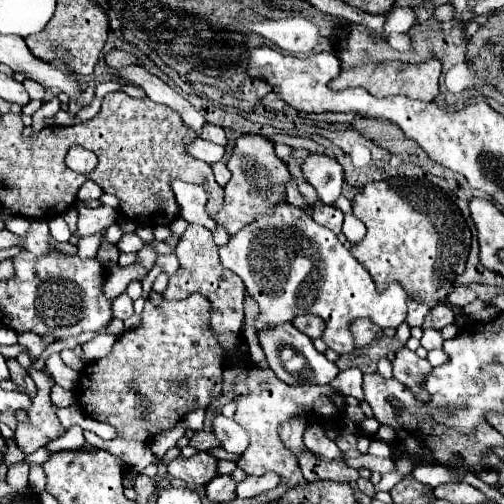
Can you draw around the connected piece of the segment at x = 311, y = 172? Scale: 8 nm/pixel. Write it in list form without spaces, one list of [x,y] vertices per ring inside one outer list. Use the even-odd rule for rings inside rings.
[[[309,154],[309,158],[303,162],[303,174],[307,182],[317,190],[323,204],[333,206],[333,202],[341,196],[343,168],[335,156]]]

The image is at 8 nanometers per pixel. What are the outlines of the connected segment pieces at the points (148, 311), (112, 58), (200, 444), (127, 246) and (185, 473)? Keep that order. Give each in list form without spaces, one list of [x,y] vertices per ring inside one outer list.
[[[191,294],[179,302],[163,300],[161,306],[153,306],[151,300],[147,300],[141,324],[135,330],[125,330],[105,358],[83,368],[73,390],[83,412],[93,420],[113,426],[117,430],[117,438],[147,444],[147,440],[153,440],[157,434],[171,430],[187,412],[207,408],[221,394],[223,374],[223,344],[211,330],[211,310],[211,302],[201,294]]]
[[[111,50],[109,54],[105,54],[105,64],[107,68],[113,68],[113,70],[119,70],[119,68],[125,68],[125,66],[131,66],[131,64],[137,64],[137,58],[129,52],[123,52],[123,50]]]
[[[195,432],[191,442],[189,442],[193,448],[197,450],[209,450],[209,448],[217,448],[217,438],[211,434],[211,432]]]
[[[125,234],[119,242],[117,242],[117,248],[119,252],[137,252],[143,248],[143,240],[137,236],[137,234]]]
[[[197,452],[191,458],[175,458],[167,472],[171,478],[181,478],[189,486],[205,486],[217,476],[217,458],[209,452]]]

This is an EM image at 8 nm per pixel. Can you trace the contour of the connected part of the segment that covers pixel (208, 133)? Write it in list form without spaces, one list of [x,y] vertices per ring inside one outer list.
[[[205,122],[205,128],[201,132],[201,138],[203,140],[209,140],[209,142],[215,142],[215,144],[221,144],[221,146],[227,144],[227,138],[225,138],[223,128],[221,126],[215,126],[215,124],[209,124],[209,122]]]

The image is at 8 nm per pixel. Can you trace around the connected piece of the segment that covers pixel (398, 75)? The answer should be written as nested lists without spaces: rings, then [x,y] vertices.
[[[429,58],[425,64],[403,64],[403,62],[385,62],[385,64],[365,64],[359,68],[343,70],[337,78],[329,82],[331,90],[345,90],[345,88],[365,88],[369,94],[377,98],[403,94],[413,100],[433,102],[439,96],[439,74],[441,64],[435,58]]]

